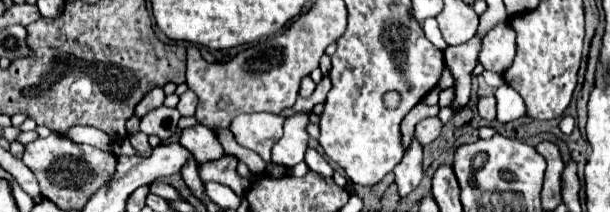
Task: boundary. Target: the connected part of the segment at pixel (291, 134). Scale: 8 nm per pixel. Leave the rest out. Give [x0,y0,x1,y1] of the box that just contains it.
[272,112,310,168]

